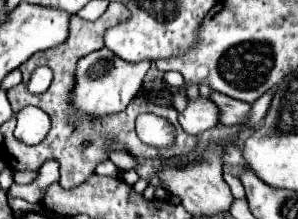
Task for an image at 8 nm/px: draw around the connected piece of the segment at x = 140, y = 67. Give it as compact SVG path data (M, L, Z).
M102 48L96 50L88 56L84 56L78 62L78 76L76 76L76 86L72 92L72 104L76 110L84 112L84 114L116 114L120 110L124 110L130 100L142 90L142 80L150 68L152 60L144 60L144 62L126 62L122 58L118 58L112 50Z

